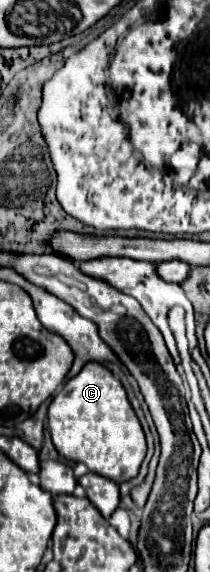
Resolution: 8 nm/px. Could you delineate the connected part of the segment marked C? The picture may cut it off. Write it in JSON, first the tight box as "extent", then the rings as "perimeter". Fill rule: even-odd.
{"extent":[48,363,146,483],"perimeter":[[[86,363],[82,371],[54,395],[48,407],[48,429],[56,451],[64,459],[84,463],[92,473],[116,483],[136,477],[146,455],[144,431],[128,403],[126,391],[100,363]]]}

